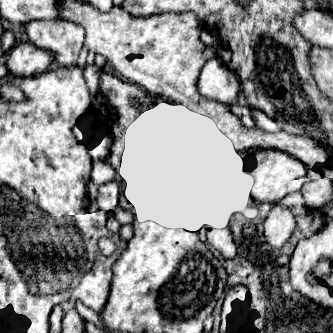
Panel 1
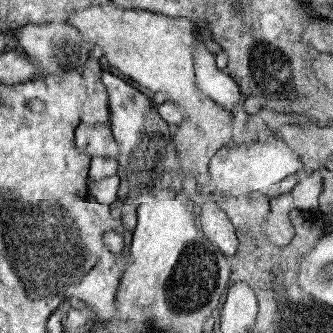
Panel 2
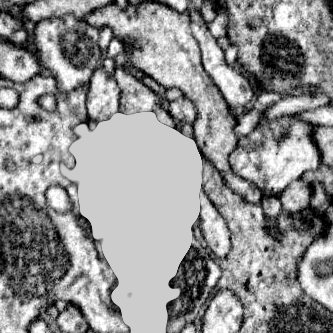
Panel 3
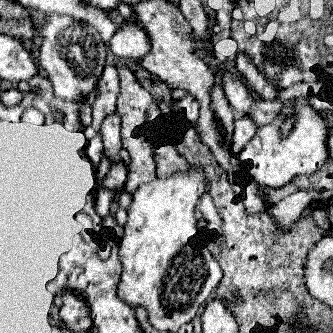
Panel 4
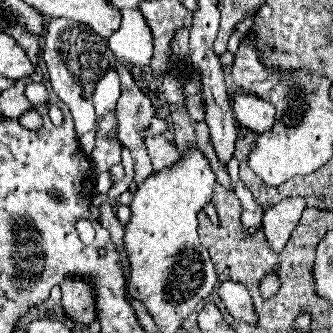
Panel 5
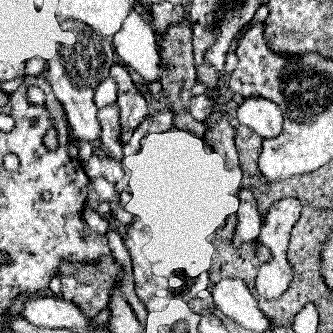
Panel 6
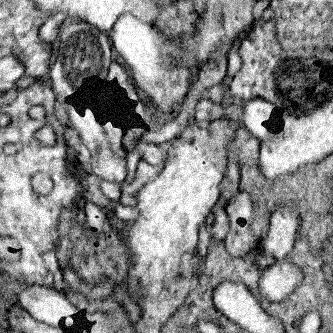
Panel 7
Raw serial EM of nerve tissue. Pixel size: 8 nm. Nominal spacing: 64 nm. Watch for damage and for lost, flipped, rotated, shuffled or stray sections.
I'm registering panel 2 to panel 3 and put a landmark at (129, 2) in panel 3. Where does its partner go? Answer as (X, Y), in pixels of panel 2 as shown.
(113, 6)

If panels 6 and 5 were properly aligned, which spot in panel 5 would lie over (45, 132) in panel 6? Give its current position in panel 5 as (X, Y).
(48, 129)

